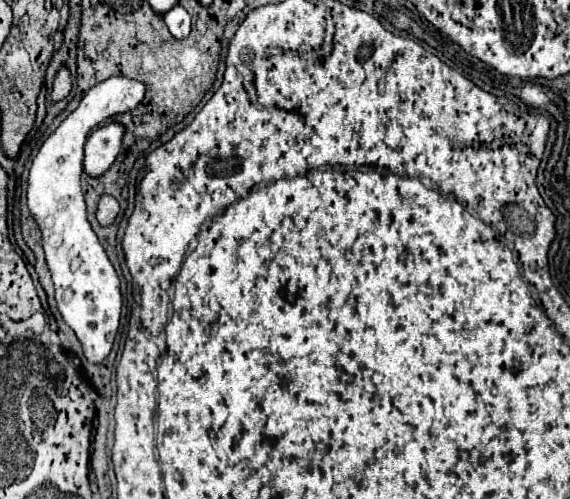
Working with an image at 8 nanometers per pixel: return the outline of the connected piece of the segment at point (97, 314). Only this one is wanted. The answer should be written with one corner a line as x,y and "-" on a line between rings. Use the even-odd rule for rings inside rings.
112,76
96,84
86,92
80,106
56,128
56,132
46,138
36,158
32,160
28,174
28,210
38,222
44,238
46,262
56,286
58,310
64,322
76,332
78,340
82,342
84,356
92,364
102,362
112,350
114,336
118,332
122,294
118,274
86,218
86,202
80,186
82,158
84,170
90,176
102,176
116,160
126,128
118,122
104,124
102,128
96,126
102,124
106,118
134,110
142,102
142,98
144,84
138,80
-
90,130
94,132
86,140

